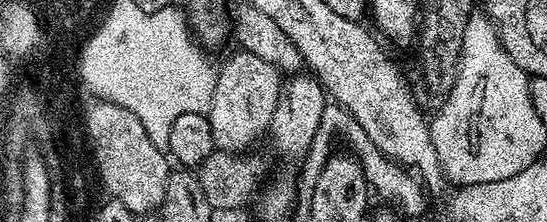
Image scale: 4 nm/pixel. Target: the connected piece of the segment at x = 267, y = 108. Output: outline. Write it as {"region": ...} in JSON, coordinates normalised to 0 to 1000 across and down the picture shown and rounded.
{"region":[[[433,230],[420,266],[402,302],[402,324],[391,356],[391,405],[388,410],[388,464],[380,495],[384,568],[388,572],[388,626],[393,676],[419,689],[422,698],[442,698],[452,685],[455,653],[472,635],[472,613],[484,604],[497,554],[497,500],[505,500],[508,437],[516,423],[519,347],[512,315],[497,284],[475,266],[475,248]]]}

